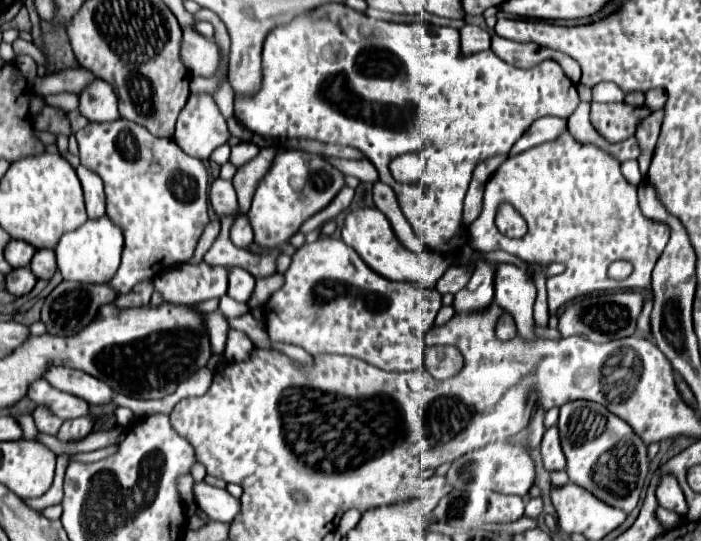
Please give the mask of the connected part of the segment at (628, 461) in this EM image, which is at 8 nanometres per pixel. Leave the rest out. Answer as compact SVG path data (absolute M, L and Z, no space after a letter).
M583 400L569 402L561 408L557 428L561 448L567 458L567 473L551 472L552 485L563 486L571 480L577 486L587 488L603 502L623 508L625 512L631 512L641 498L641 490L645 486L649 470L647 446L639 436L635 436L633 428L615 414L611 414L605 406Z

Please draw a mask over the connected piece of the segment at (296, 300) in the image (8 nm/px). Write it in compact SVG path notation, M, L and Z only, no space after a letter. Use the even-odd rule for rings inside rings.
M319 238L293 254L291 266L285 272L283 288L277 290L265 306L265 324L271 342L301 346L311 356L341 354L361 358L387 372L409 372L419 370L425 362L425 334L433 328L433 320L440 308L441 294L435 288L423 288L413 282L389 282L375 274L343 240Z

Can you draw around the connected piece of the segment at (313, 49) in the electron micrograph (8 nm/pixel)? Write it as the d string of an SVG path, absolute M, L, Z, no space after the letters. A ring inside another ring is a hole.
M323 4L315 10L311 10L307 16L311 16L311 20L291 20L285 26L279 26L275 30L269 32L269 36L265 38L263 44L263 84L261 90L249 98L237 98L235 100L235 116L237 120L247 126L251 132L259 134L259 136L269 136L269 138L279 138L279 140L287 140L287 138L313 138L313 140L321 140L321 142L331 142L331 144L343 144L343 146L353 146L357 150L363 152L363 156L367 160L371 160L379 172L379 180L389 184L399 200L401 212L405 214L405 218L411 222L413 230L417 232L417 236L425 242L427 248L441 252L441 254L451 254L455 256L467 242L467 228L463 228L463 198L465 192L469 188L471 182L471 174L475 170L475 166L495 154L503 154L509 152L511 146L525 134L525 130L543 116L557 116L557 118L569 118L575 108L579 106L579 96L577 96L577 88L573 86L573 82L565 76L563 68L555 62L555 60L543 60L537 66L523 70L517 66L507 64L505 60L501 60L499 56L495 56L491 50L473 54L473 56L461 56L459 54L459 30L455 28L443 28L443 26L433 26L429 22L423 24L395 24L395 22L383 22L383 20L375 20L369 18L361 12L355 12L351 8L347 8L345 4ZM407 152L423 152L427 156L427 170L421 176L419 184L399 184L393 180L391 172L389 172L389 162L401 154Z

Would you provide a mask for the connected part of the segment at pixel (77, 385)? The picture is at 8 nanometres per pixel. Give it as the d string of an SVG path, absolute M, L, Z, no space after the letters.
M49 366L47 374L43 374L43 380L51 382L51 386L63 392L69 392L87 400L89 404L107 404L111 402L111 396L113 396L113 390L105 382L99 382L89 374L83 374L81 370Z

